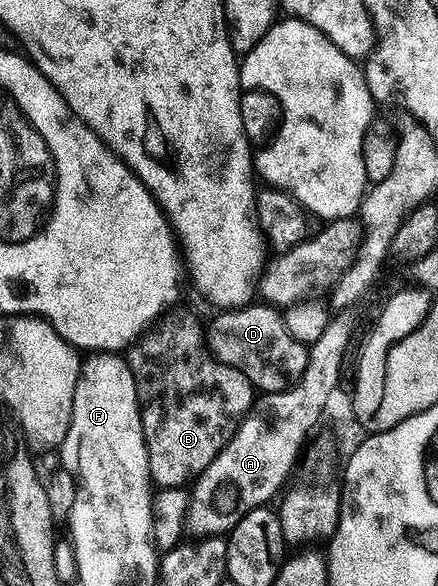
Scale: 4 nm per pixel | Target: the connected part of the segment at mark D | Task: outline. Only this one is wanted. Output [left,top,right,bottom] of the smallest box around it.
[205,302,308,393]

